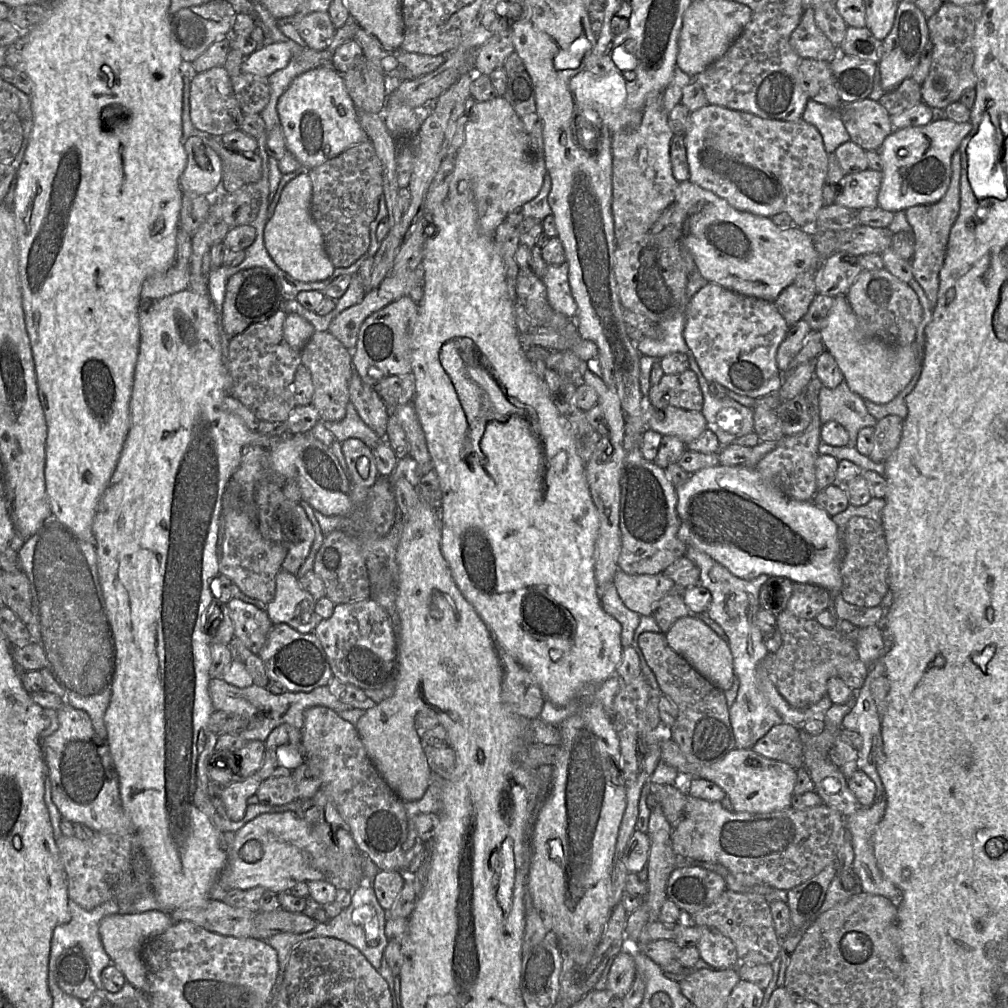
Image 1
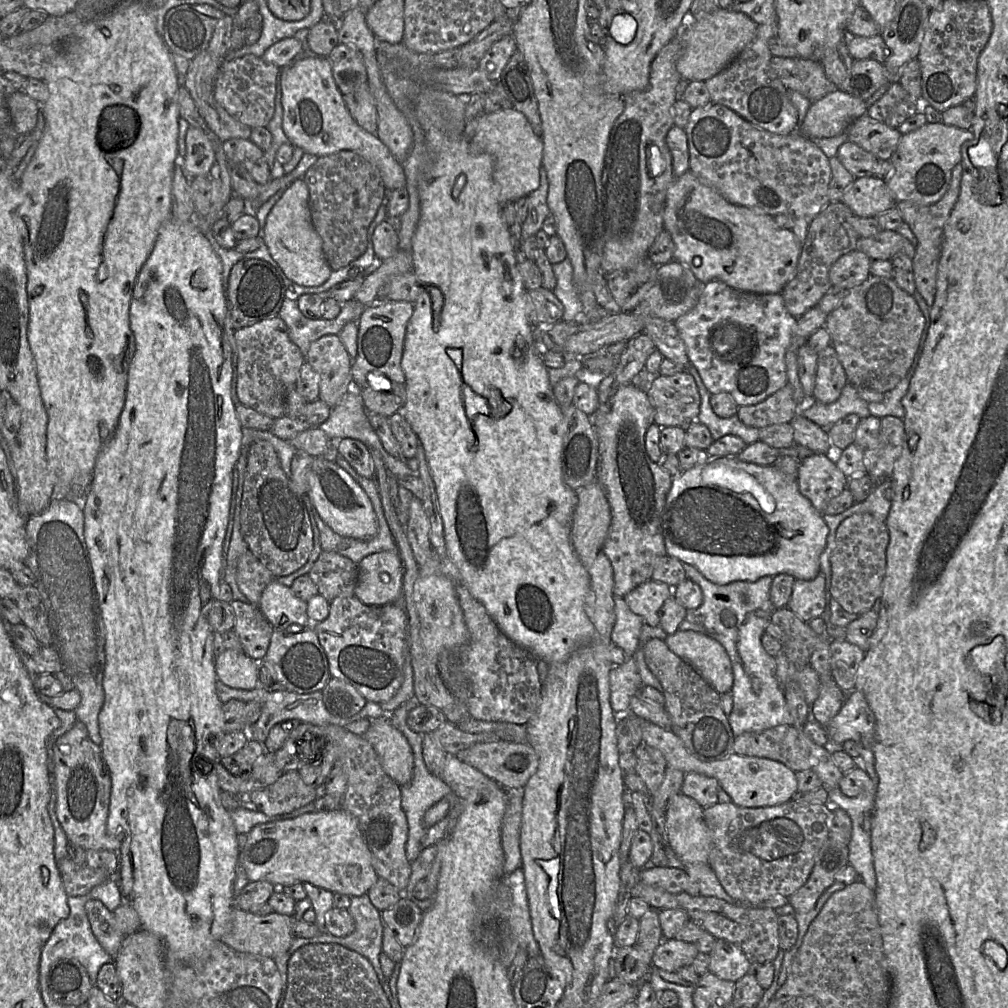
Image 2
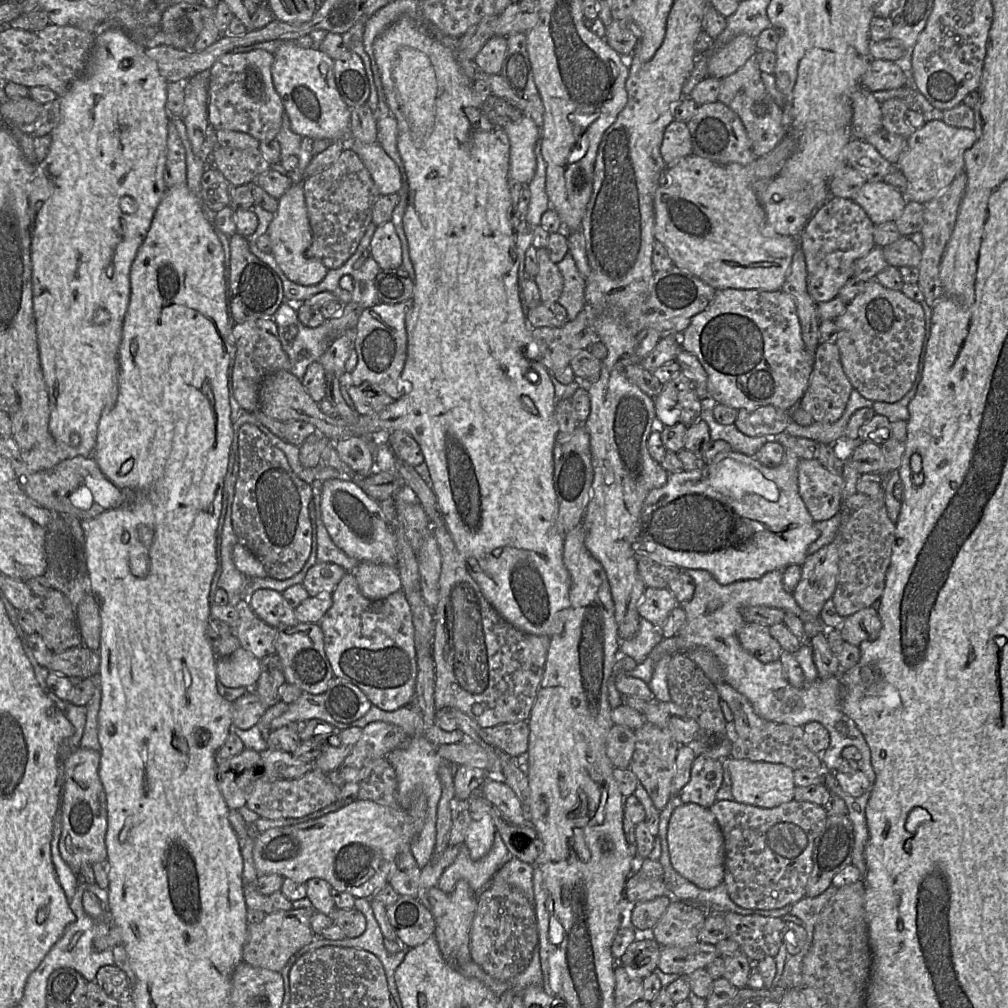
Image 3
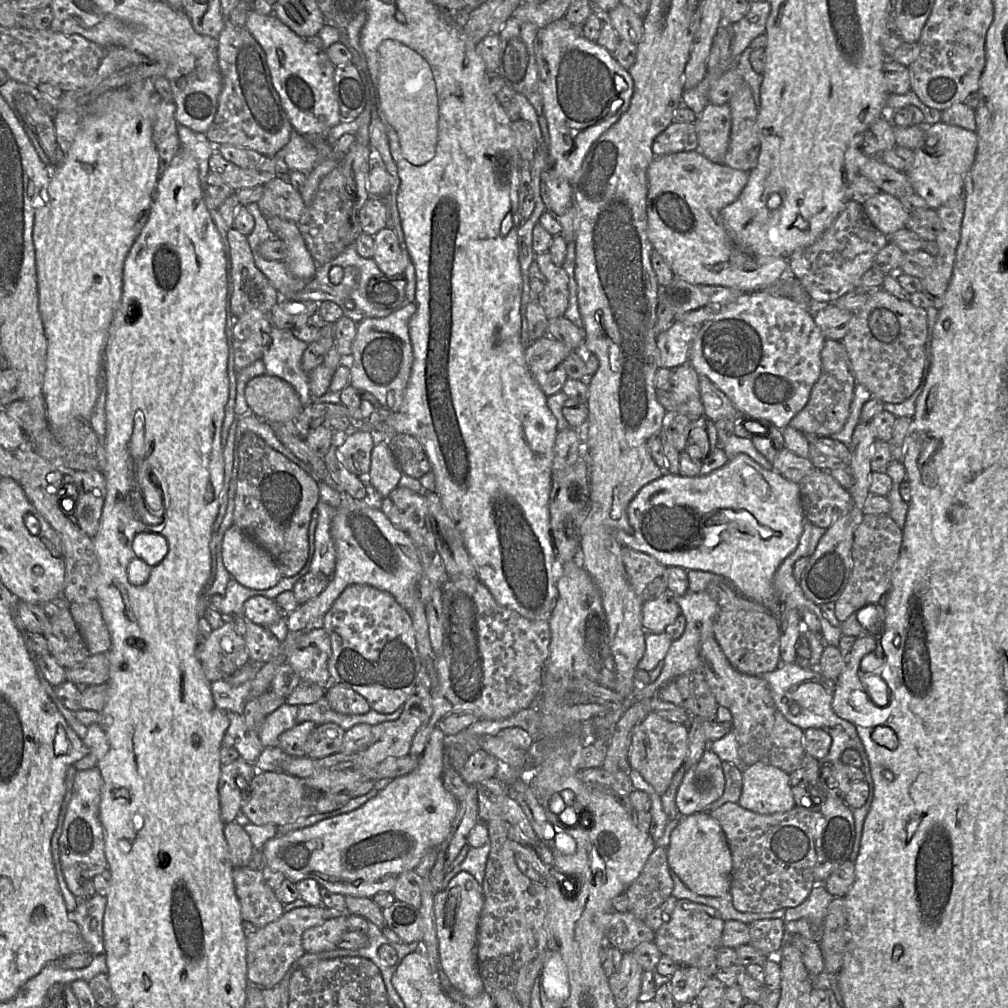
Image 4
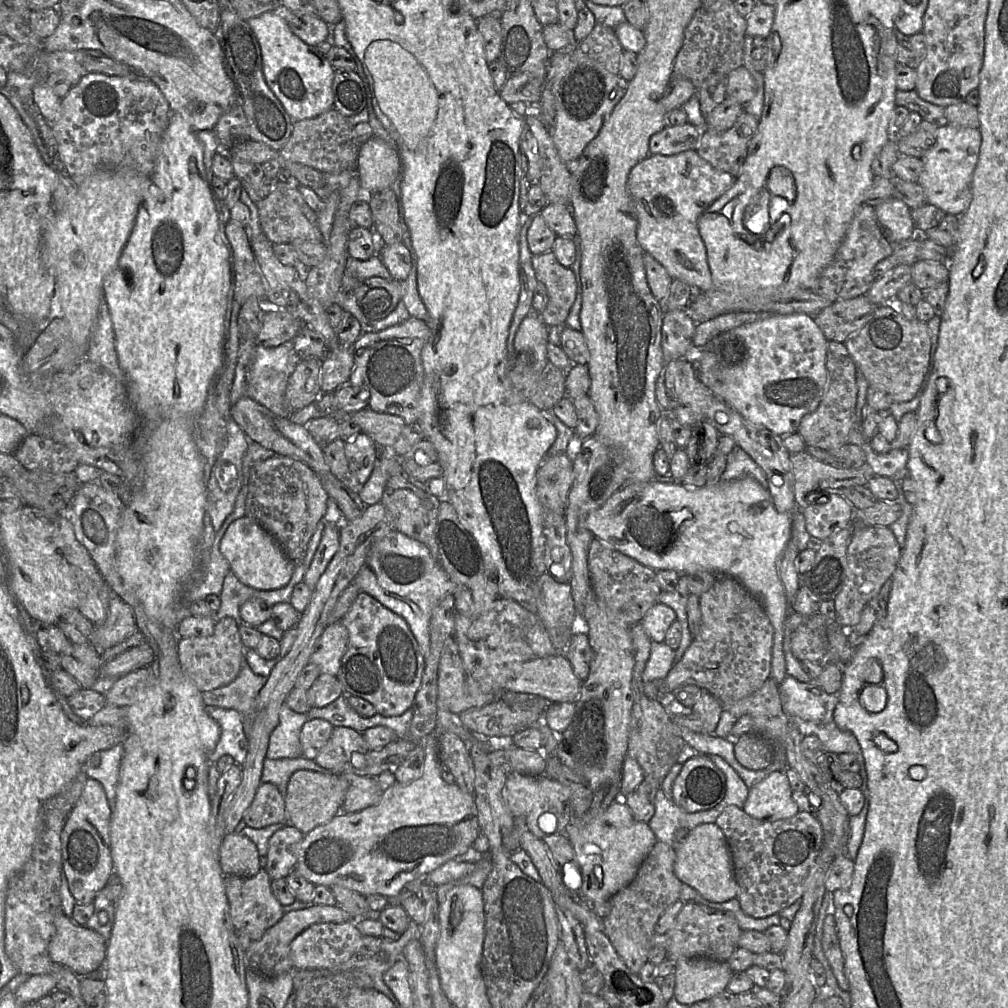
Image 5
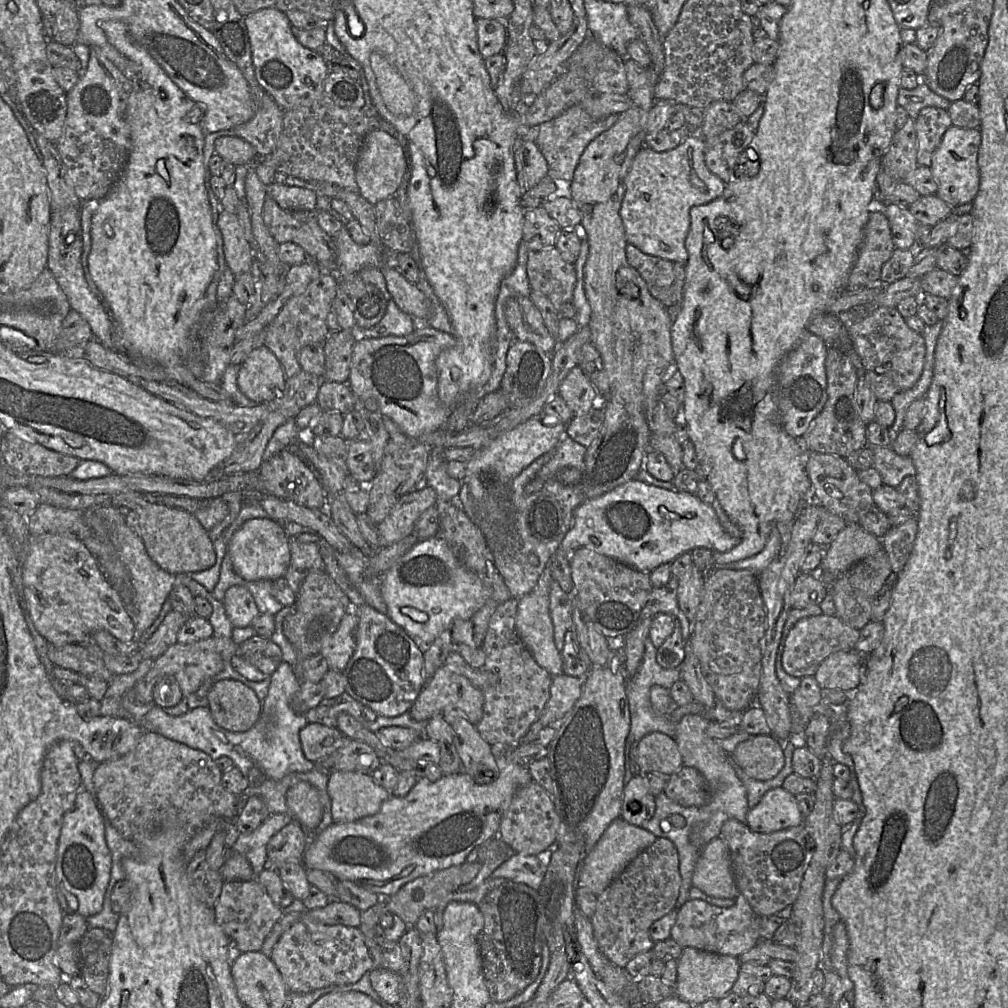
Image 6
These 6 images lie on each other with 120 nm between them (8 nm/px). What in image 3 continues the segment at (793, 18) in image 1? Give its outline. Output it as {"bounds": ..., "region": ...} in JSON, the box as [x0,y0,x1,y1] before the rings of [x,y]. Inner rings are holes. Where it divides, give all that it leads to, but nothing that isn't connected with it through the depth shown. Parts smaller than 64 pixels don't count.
{"bounds":[718,50,787,158],"region":[[[758,50],[735,73],[720,79],[718,100],[739,116],[751,141],[752,151],[759,158],[765,156],[784,138],[787,129],[782,123],[782,107],[765,88],[757,55]]]}

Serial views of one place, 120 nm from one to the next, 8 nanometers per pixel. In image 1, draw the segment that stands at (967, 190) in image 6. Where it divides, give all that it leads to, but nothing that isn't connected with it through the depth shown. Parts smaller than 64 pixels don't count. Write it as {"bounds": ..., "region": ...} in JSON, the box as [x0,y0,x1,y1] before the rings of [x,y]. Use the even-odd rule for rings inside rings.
{"bounds":[877,119,971,213],"region":[[[949,119],[893,130],[877,151],[883,162],[878,206],[894,213],[939,201],[950,184],[952,155],[971,130],[971,121],[957,123]]]}

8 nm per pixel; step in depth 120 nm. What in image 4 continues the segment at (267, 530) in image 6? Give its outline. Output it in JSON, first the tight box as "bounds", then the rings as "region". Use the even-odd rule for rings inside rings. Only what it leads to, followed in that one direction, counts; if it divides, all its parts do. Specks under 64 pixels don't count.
{"bounds":[222,524,282,588],"region":[[[235,524],[223,536],[222,560],[230,575],[247,588],[270,588],[282,578],[272,556]]]}

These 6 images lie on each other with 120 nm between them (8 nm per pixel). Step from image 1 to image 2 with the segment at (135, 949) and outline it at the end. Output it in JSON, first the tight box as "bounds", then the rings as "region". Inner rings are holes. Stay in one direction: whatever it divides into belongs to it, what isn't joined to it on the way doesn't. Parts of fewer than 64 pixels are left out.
{"bounds":[85,900,126,960],"region":[[[99,900],[87,901],[85,911],[94,936],[115,960],[126,936],[119,929],[113,912]]]}

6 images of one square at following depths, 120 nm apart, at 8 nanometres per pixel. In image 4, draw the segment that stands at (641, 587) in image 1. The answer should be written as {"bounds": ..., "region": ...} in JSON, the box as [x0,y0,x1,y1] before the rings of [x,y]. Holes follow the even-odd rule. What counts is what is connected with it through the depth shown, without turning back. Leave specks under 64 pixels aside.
{"bounds":[642,591,681,634],"region":[[[666,591],[642,604],[642,626],[646,632],[661,634],[681,614],[674,596]]]}

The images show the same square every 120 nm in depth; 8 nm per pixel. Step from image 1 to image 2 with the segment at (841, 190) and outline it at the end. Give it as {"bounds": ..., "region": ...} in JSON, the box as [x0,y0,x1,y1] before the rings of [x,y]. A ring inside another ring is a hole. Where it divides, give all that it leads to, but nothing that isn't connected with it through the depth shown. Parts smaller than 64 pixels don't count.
{"bounds":[841,176,896,217],"region":[[[877,176],[855,178],[841,202],[859,217],[876,217],[896,206],[887,184]]]}

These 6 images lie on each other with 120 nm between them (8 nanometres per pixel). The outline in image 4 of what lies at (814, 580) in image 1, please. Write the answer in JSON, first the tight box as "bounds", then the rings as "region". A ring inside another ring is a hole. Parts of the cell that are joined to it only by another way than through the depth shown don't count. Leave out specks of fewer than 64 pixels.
{"bounds":[613,453,805,618],"region":[[[744,453],[737,454],[725,465],[707,475],[697,475],[694,477],[681,476],[664,472],[663,475],[645,485],[637,495],[630,501],[627,508],[627,515],[630,531],[615,530],[613,535],[622,545],[646,553],[654,557],[663,566],[679,566],[686,570],[701,570],[712,572],[725,578],[741,595],[762,605],[766,611],[778,618],[781,612],[782,603],[774,589],[773,577],[780,564],[788,557],[799,543],[803,531],[803,521],[805,519],[800,500],[799,484],[784,478],[773,469],[765,469],[752,458]]]}

